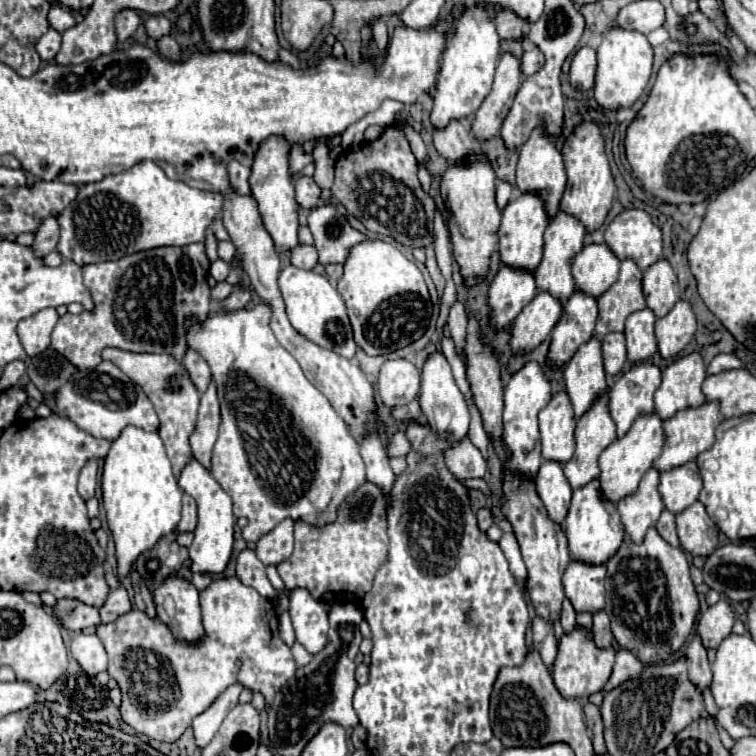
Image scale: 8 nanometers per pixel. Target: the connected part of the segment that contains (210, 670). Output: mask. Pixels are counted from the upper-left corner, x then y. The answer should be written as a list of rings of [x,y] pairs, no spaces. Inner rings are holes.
[[[236,576],[216,578],[208,588],[200,590],[200,610],[204,636],[198,642],[176,640],[160,618],[150,618],[138,608],[132,608],[110,624],[98,626],[96,634],[110,658],[108,674],[118,682],[122,692],[122,720],[138,734],[146,734],[158,742],[176,742],[190,726],[192,718],[208,710],[232,684],[242,684],[242,688],[264,694],[266,710],[270,710],[278,690],[294,676],[294,656],[280,638],[274,604],[268,598],[258,596],[254,588],[244,586]],[[236,660],[242,660],[240,668],[236,666]],[[164,666],[174,672],[174,702],[160,708],[140,706],[138,698],[130,694],[134,672]]]

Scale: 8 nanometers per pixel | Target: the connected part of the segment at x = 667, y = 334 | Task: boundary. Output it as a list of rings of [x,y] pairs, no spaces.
[[[684,300],[676,302],[676,306],[664,318],[656,320],[654,334],[660,356],[662,358],[678,356],[694,338],[694,332],[696,332],[696,316],[692,312],[692,306]]]

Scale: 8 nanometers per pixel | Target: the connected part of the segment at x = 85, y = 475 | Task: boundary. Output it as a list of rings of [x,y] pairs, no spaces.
[[[90,460],[80,472],[80,480],[78,480],[80,496],[84,500],[90,500],[96,494],[96,484],[98,484],[98,464],[96,460]]]

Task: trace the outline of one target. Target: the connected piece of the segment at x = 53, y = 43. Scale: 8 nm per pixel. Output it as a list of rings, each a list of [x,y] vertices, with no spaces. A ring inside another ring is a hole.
[[[50,28],[50,30],[36,42],[36,50],[38,50],[38,54],[40,54],[40,58],[42,58],[44,62],[54,60],[56,52],[60,50],[60,46],[62,46],[62,34],[60,34],[58,30],[54,30],[54,28]]]

